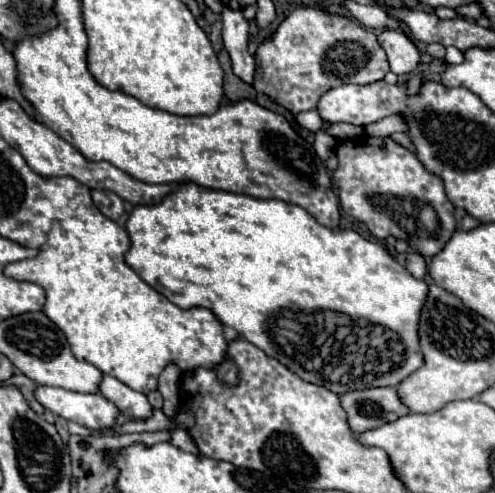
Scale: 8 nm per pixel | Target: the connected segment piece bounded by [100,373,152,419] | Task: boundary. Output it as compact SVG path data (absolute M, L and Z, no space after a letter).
M106 373L102 375L100 393L108 401L112 401L120 409L120 413L124 413L128 419L146 419L152 413L152 405L148 403L144 393L130 389L128 385L124 385L112 375Z

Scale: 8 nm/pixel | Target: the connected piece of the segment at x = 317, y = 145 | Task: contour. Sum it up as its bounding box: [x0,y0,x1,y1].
[313,131,337,161]

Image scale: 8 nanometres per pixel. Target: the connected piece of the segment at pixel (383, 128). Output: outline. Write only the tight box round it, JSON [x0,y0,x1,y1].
[366,115,406,137]

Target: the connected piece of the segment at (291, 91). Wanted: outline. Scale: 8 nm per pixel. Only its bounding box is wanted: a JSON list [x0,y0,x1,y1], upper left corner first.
[254,7,390,113]

